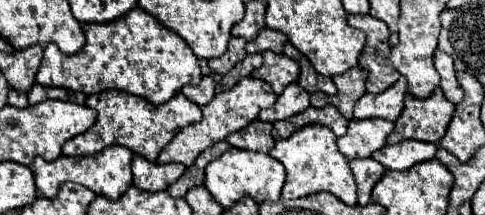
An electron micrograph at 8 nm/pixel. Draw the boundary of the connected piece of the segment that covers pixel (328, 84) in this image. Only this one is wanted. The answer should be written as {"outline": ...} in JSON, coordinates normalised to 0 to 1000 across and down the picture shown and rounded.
{"outline":[[[592,195],[592,205],[588,205],[584,251],[616,288],[616,307],[621,307],[621,344],[616,344],[612,391],[616,391],[621,409],[629,409],[637,437],[645,437],[645,428],[662,419],[662,428],[670,428],[670,437],[687,447],[687,437],[695,428],[695,419],[691,419],[687,372],[682,372],[682,363],[674,363],[674,353],[654,344],[654,326],[641,307],[641,288],[637,288],[637,279],[633,279],[633,270],[629,270],[629,260],[625,260],[625,251],[621,251],[621,242],[600,205],[600,195]]]}

